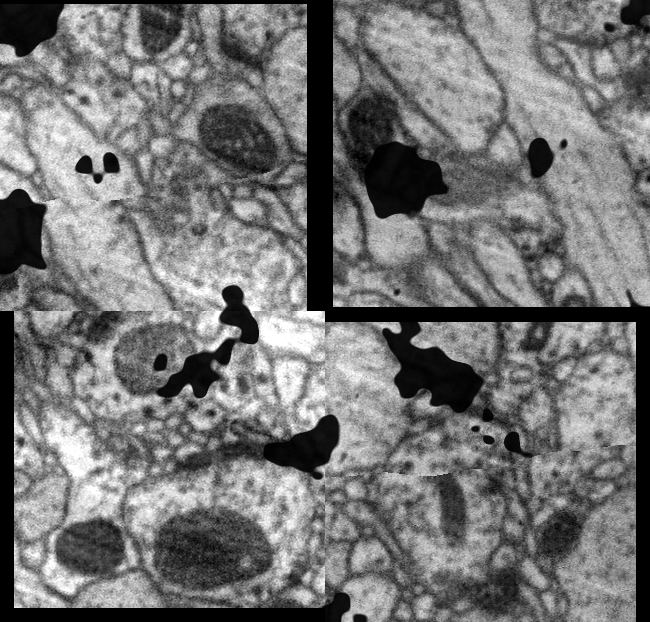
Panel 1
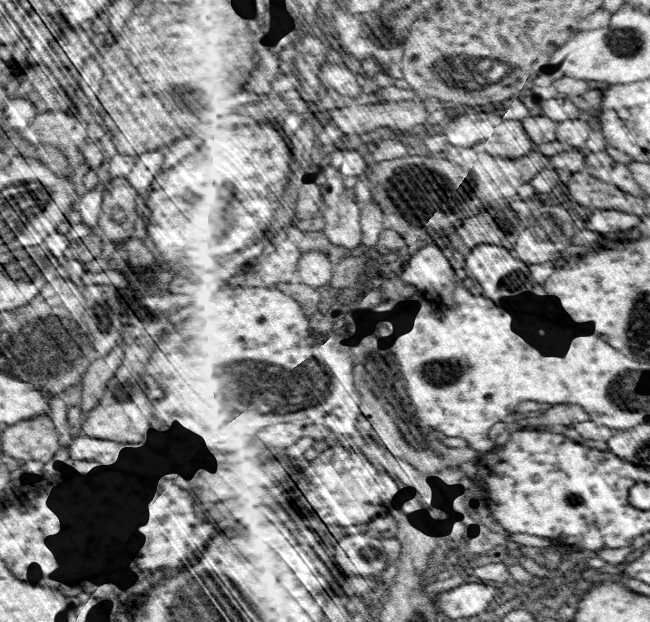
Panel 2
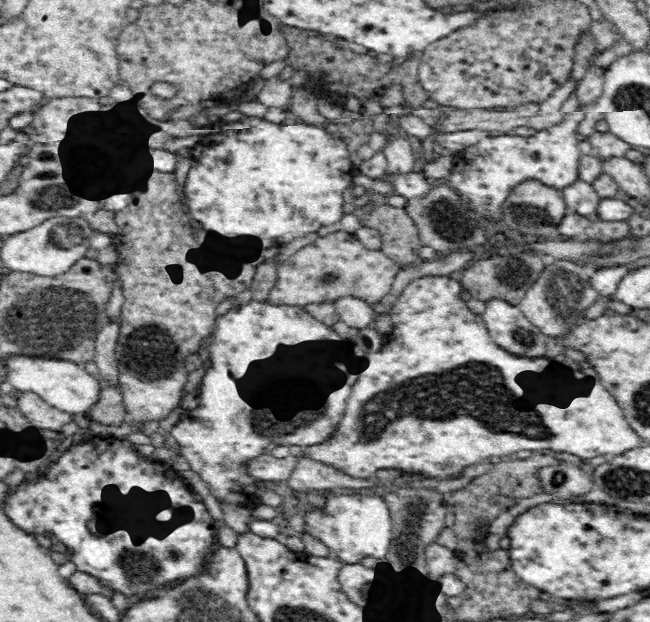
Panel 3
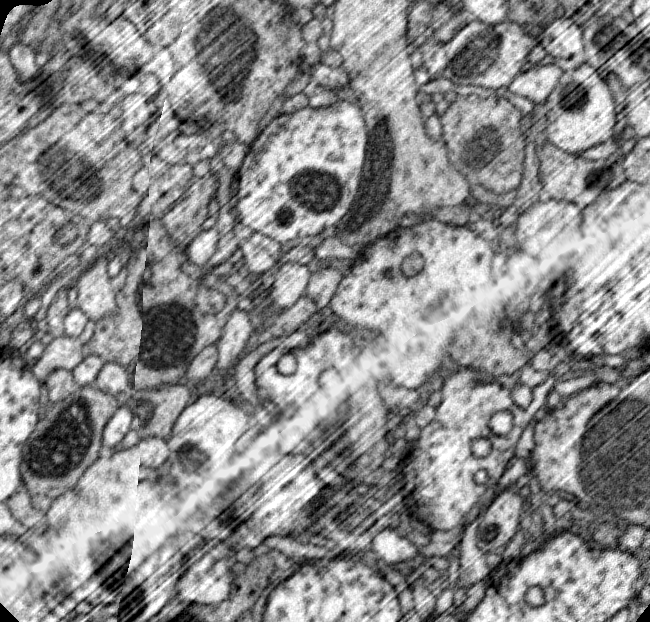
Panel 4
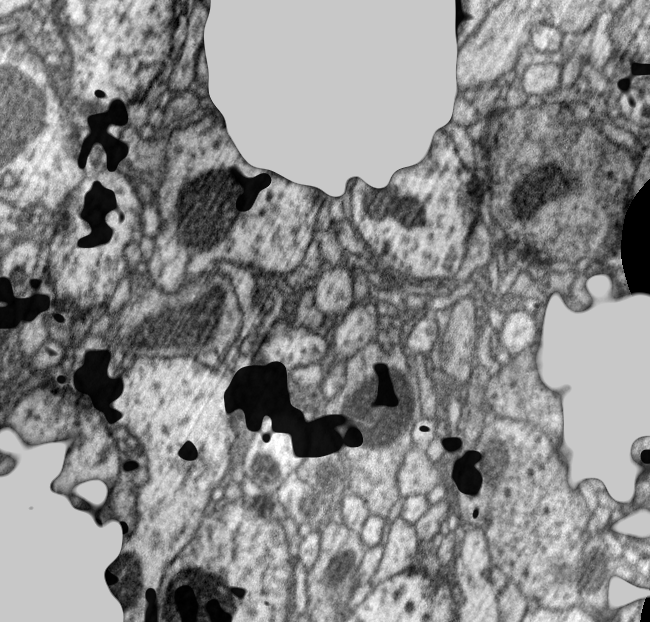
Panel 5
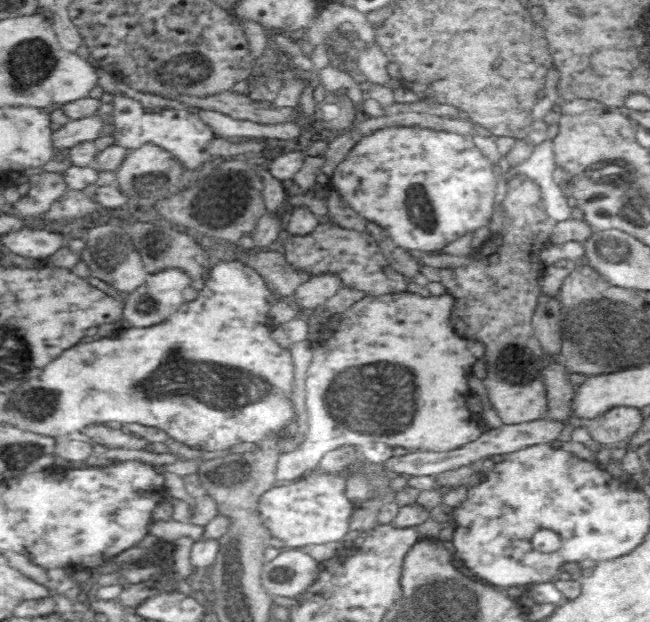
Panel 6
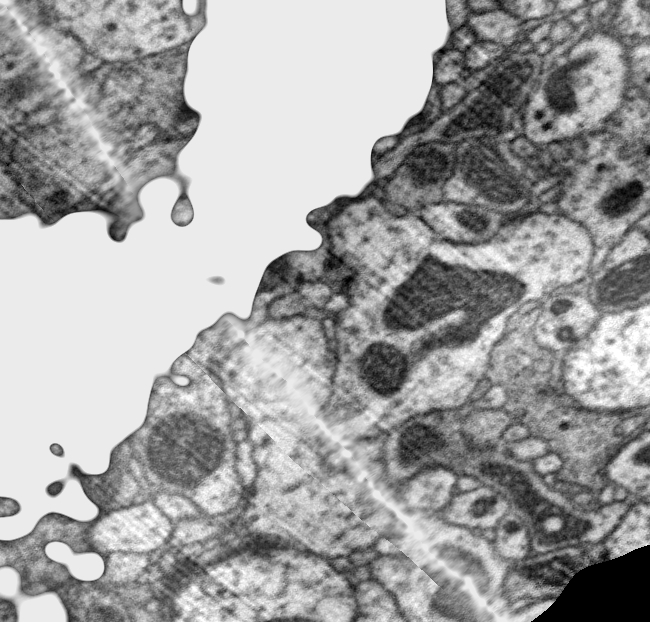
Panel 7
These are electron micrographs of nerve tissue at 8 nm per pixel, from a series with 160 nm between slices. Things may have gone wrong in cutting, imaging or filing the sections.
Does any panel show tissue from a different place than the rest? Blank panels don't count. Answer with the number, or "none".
1

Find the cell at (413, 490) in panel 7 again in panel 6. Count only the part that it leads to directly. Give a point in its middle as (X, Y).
(313, 510)

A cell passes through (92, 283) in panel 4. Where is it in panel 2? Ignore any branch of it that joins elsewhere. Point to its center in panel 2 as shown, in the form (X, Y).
(508, 142)

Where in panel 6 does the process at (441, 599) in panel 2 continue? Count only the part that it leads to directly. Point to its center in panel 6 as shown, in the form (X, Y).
(177, 610)

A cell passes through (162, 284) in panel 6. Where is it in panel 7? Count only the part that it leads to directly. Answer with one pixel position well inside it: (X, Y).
(461, 224)

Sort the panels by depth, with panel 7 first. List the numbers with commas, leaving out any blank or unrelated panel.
7, 3, 6, 2, 5, 4

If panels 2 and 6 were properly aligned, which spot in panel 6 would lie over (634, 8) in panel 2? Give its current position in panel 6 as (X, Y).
(22, 27)

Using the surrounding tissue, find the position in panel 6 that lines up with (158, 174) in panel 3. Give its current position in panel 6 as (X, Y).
(525, 180)

